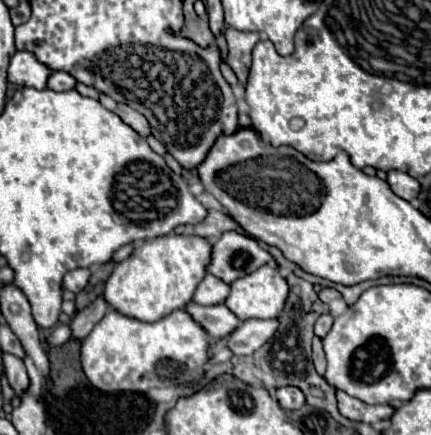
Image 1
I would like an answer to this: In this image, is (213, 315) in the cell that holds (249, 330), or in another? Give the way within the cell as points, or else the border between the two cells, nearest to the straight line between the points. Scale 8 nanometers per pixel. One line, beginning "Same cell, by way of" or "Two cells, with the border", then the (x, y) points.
Two cells, with the border (223, 339), (224, 337), (228, 337), (232, 333), (234, 333), (234, 331), (238, 329), (239, 324), (242, 321)

